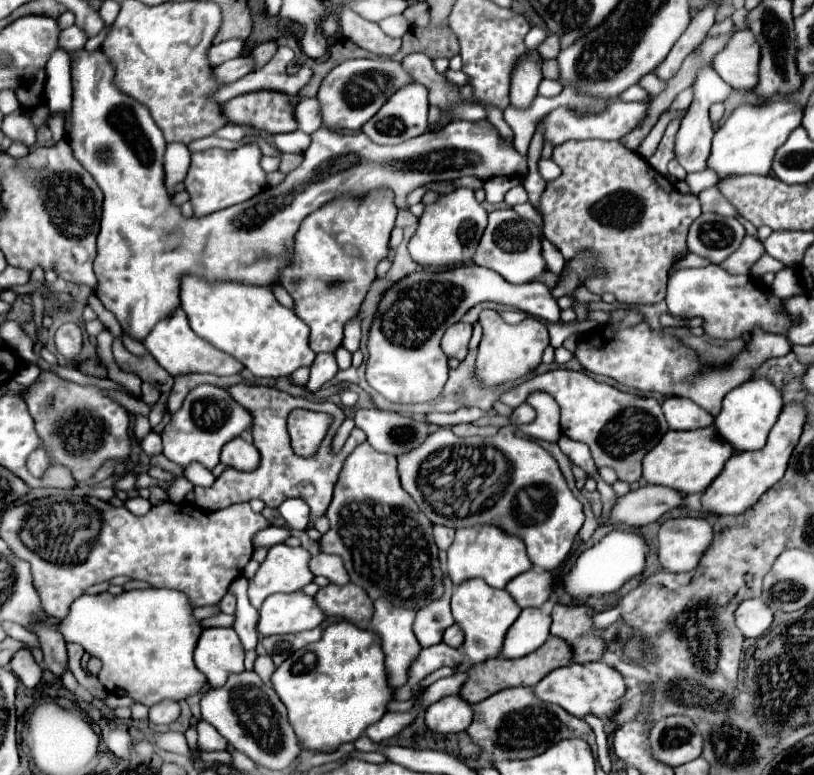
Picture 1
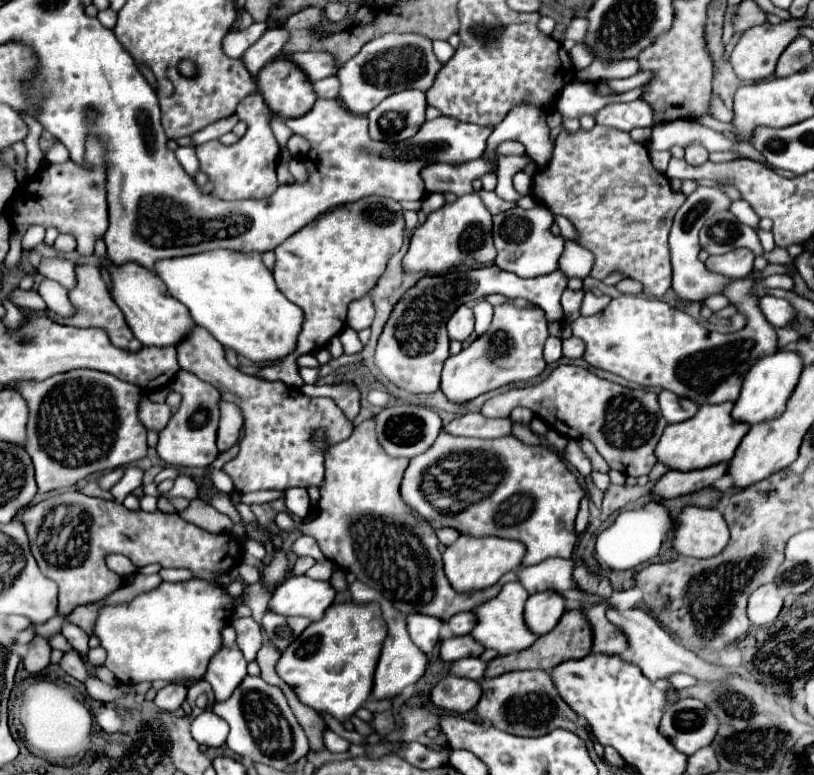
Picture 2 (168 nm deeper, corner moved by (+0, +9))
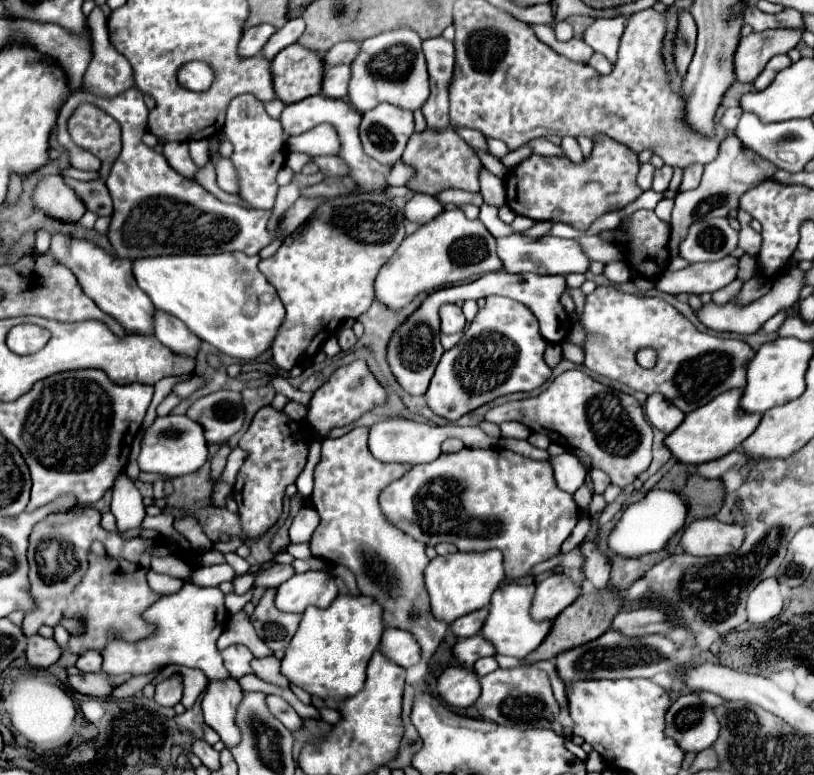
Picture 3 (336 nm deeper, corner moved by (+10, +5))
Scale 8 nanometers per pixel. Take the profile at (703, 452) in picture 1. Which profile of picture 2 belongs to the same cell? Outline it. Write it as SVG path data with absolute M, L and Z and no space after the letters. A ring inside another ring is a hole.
M732 401L720 403L720 405L702 405L698 413L676 425L668 425L664 429L664 435L656 447L656 457L670 469L698 469L698 467L710 467L714 463L730 461L734 457L736 447L740 445L742 437L748 433L750 425L732 419Z

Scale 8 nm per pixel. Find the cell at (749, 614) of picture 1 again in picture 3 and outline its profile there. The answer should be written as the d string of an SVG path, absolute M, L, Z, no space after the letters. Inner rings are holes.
M764 579L748 597L748 621L762 625L772 621L782 611L782 595L778 591L776 579Z

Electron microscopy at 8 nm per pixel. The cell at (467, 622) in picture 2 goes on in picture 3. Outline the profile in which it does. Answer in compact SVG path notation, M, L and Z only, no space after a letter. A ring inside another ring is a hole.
M488 609L472 611L472 613L468 613L468 615L464 615L464 617L456 619L456 621L452 621L452 623L450 623L450 631L452 631L458 639L462 639L462 637L472 637L472 635L480 633L486 615L488 615Z

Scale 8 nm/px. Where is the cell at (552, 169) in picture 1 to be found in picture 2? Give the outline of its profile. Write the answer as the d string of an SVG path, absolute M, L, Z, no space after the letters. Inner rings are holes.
M518 105L514 107L506 119L494 127L488 137L488 147L484 151L484 159L490 161L490 173L498 171L494 151L506 139L516 139L526 147L526 153L534 155L538 167L546 167L550 161L554 143L550 141L550 127L546 125L546 113L538 111L538 107Z

